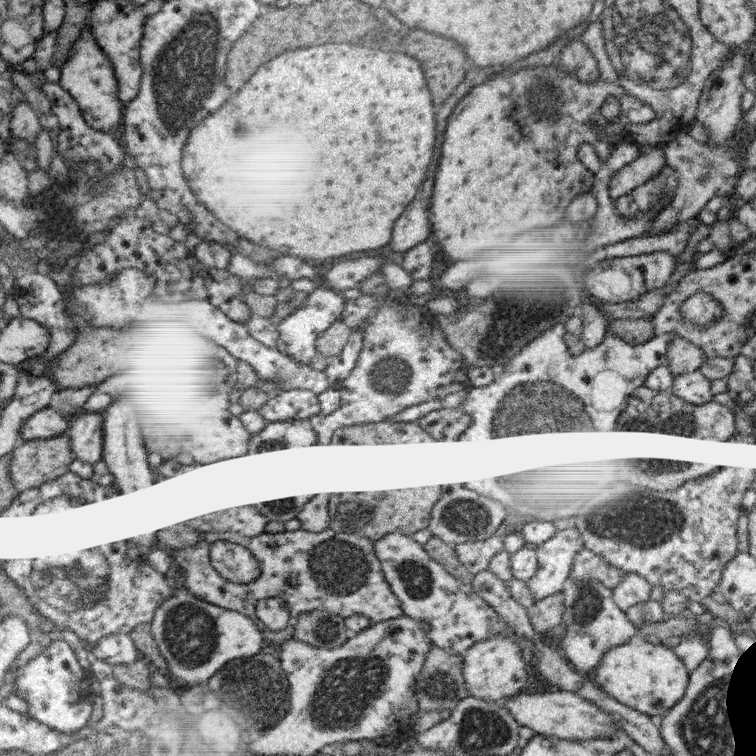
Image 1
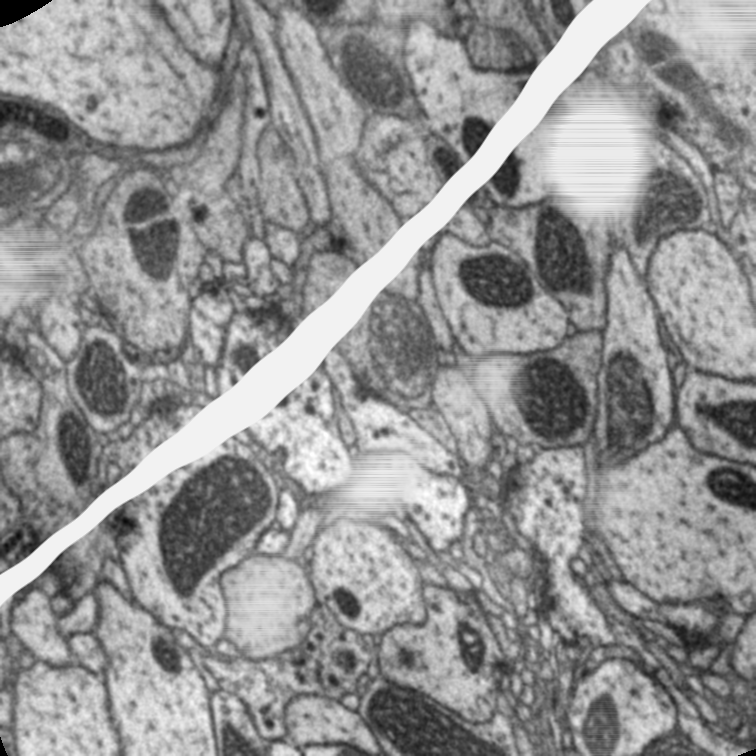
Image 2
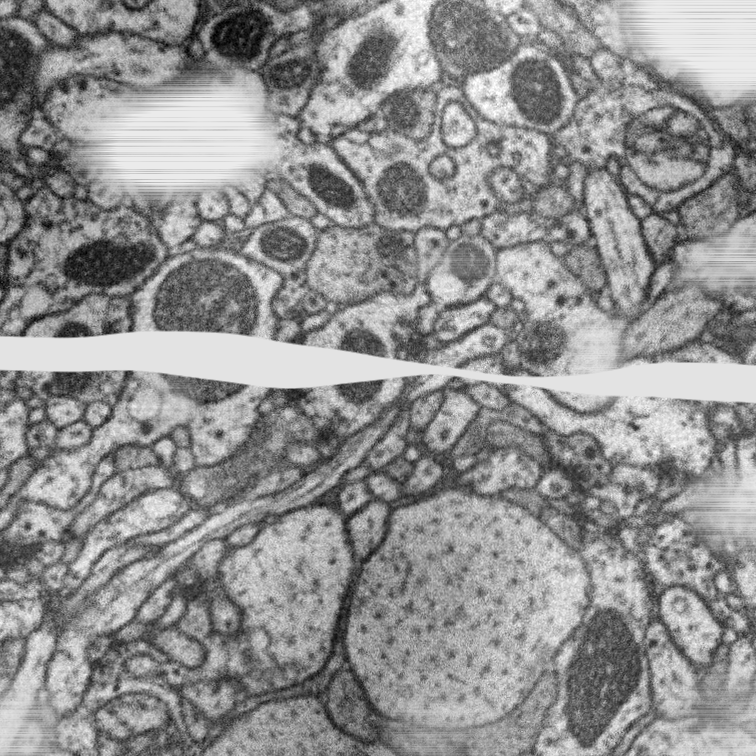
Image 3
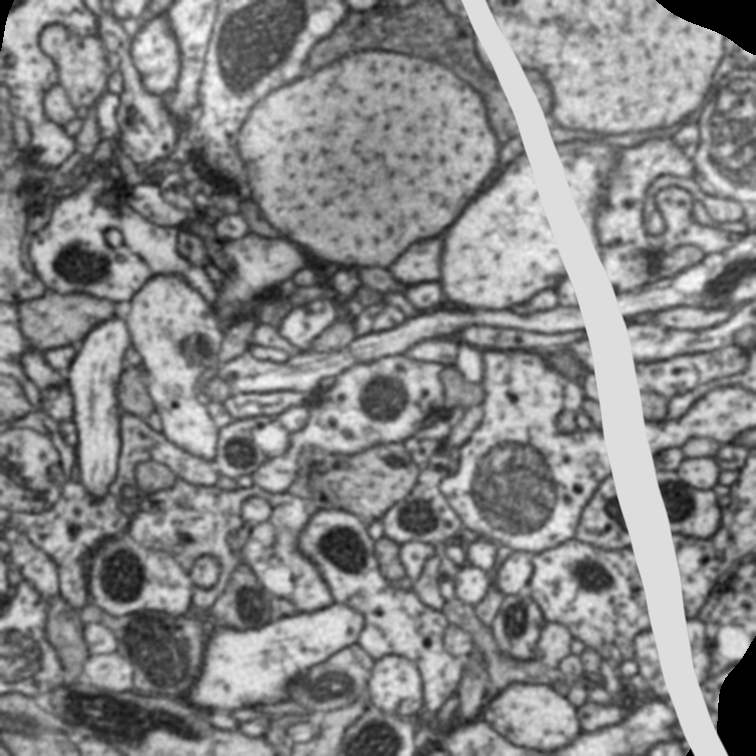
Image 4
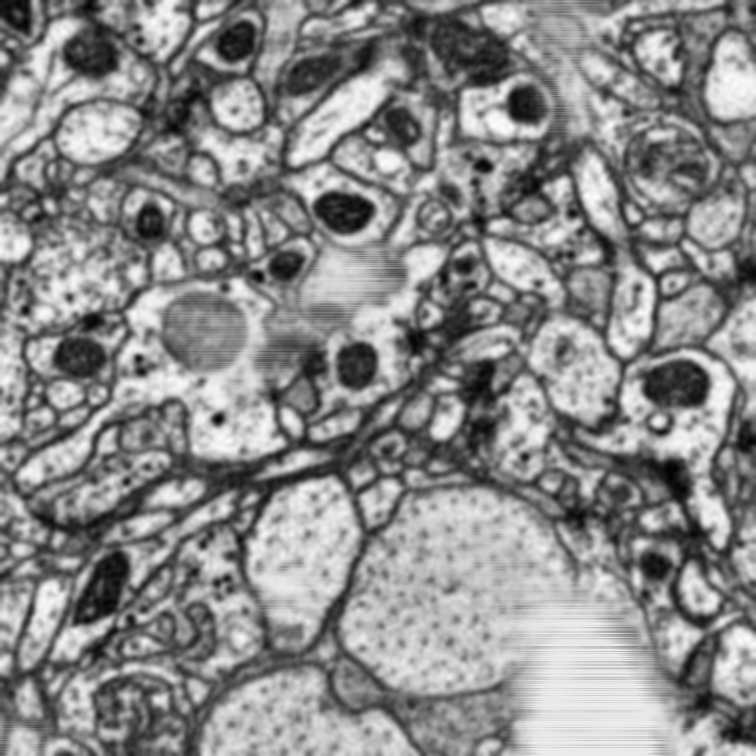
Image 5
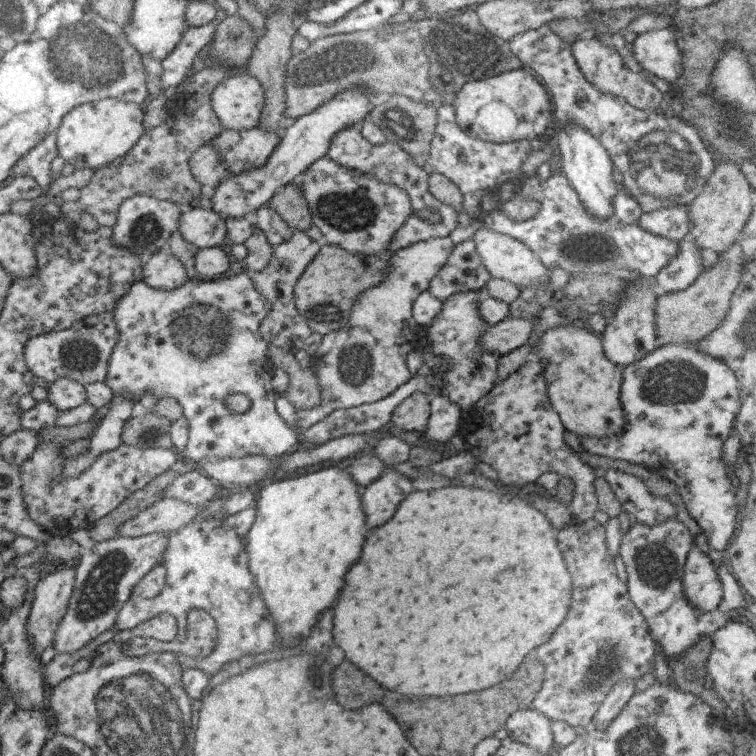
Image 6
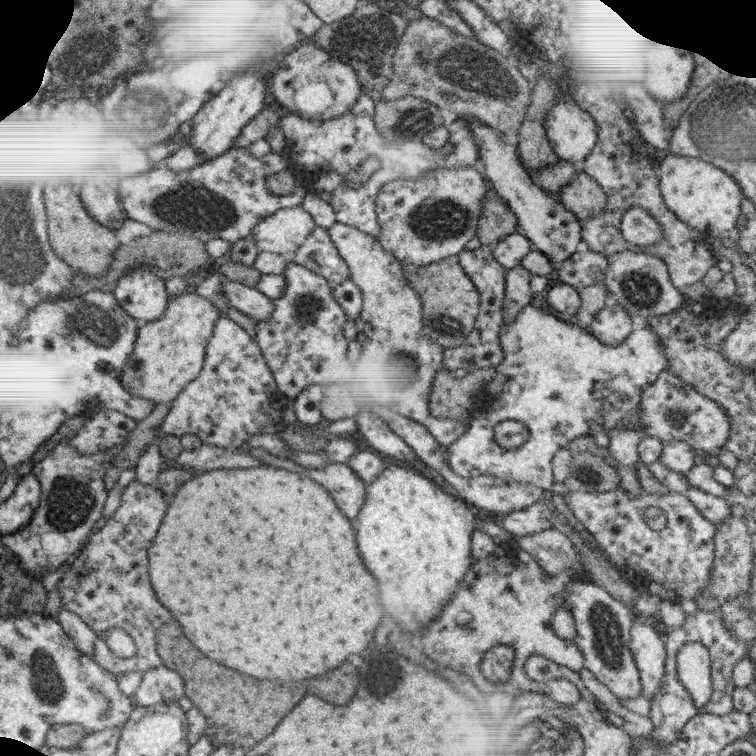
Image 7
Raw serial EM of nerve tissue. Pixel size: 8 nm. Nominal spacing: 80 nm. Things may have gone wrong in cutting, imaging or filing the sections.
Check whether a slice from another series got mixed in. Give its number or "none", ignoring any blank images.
2

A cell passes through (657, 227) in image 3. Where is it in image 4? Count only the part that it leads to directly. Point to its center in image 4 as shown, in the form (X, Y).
(57, 400)

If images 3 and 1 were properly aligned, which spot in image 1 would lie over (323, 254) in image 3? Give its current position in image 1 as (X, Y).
(424, 506)

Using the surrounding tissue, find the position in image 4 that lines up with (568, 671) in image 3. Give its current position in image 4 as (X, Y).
(287, 60)

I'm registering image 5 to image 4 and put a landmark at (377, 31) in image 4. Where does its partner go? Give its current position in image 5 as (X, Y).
(499, 707)

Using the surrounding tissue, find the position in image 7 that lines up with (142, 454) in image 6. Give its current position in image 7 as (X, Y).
(593, 501)

